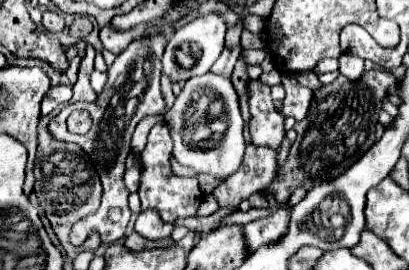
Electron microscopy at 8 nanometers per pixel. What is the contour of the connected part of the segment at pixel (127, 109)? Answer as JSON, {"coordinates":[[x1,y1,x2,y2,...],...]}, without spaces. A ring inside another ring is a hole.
{"coordinates":[[162,33,150,35,150,37,138,37,134,39,112,63,108,69,108,81,104,91,98,95,94,103,78,101,70,103,66,109,62,109,52,121,50,121,50,133,60,141,72,141,78,143,94,161,94,167,100,175,100,181,104,185,102,205,96,213,86,215,84,219,76,221,70,231,70,243,80,245,84,243,86,235,90,231,98,231,104,245,116,243,124,237,126,225,130,221,130,209,128,209,128,189,124,185,124,171,126,171,126,157,130,155,130,141,136,125,146,115,158,115,166,109,164,95,160,91,160,73,162,73,162,55,166,49,168,39],[74,109,86,109,92,115,92,129,86,135,70,133,66,127,66,119]]}

